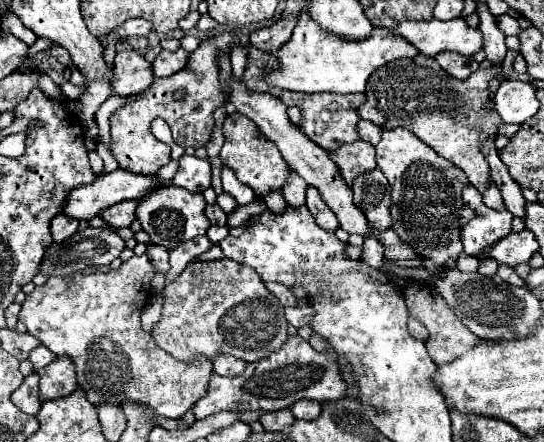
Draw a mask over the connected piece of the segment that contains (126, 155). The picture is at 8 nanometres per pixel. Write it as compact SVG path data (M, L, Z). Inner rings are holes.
M217 33L209 39L203 39L195 53L191 53L187 65L175 73L173 77L157 77L151 87L141 93L135 101L127 103L125 107L117 109L111 115L111 143L109 151L117 159L119 167L131 173L143 173L143 175L155 175L159 167L169 163L169 145L157 141L151 133L151 123L155 117L161 117L173 133L173 139L181 147L205 147L211 131L213 131L213 111L225 103L223 89L219 85L219 55L231 53L233 47L239 45L237 33ZM185 89L185 99L175 101L173 91Z

